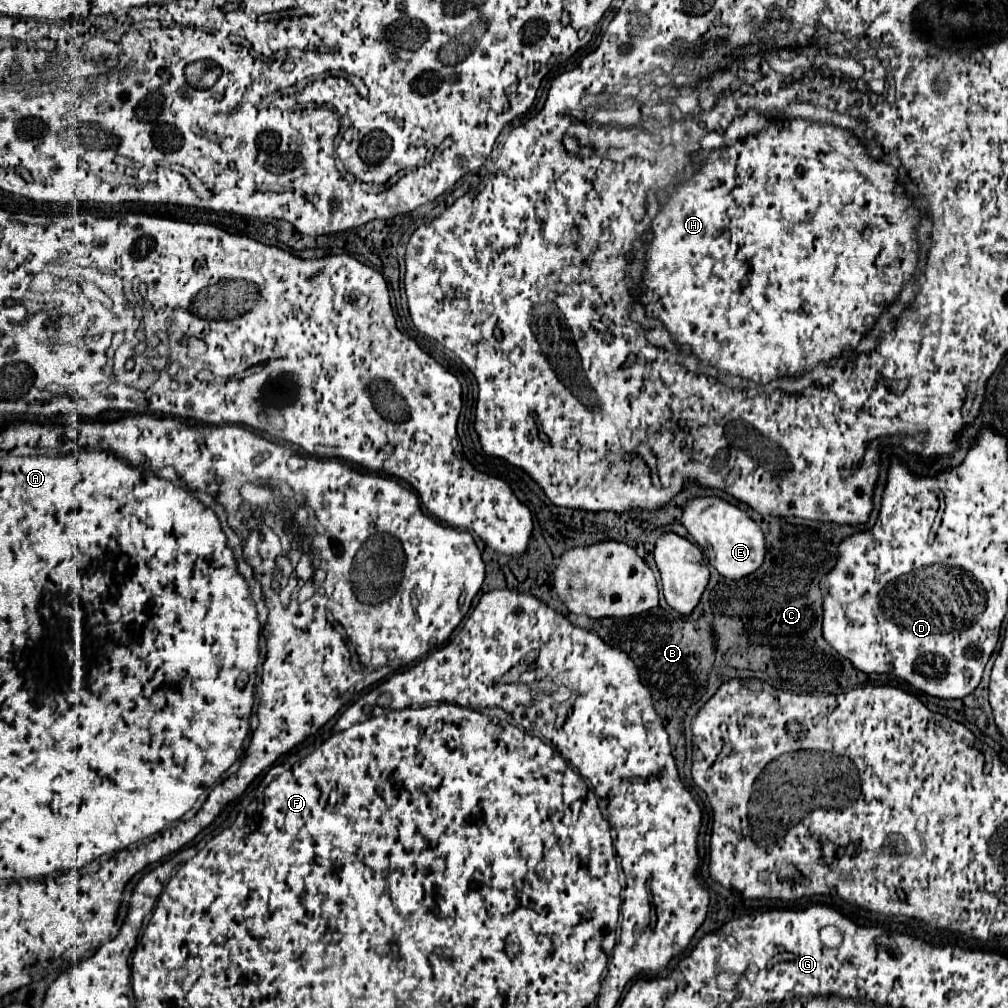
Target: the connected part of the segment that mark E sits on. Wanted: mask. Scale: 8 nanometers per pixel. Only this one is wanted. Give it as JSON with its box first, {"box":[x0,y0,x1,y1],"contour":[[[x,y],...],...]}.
{"box":[682,496,766,580],"contour":[[[708,496],[690,500],[682,514],[682,526],[702,548],[704,556],[718,570],[718,574],[728,580],[740,580],[748,574],[754,574],[764,564],[766,540],[760,526],[738,506],[732,506],[722,498]]]}

